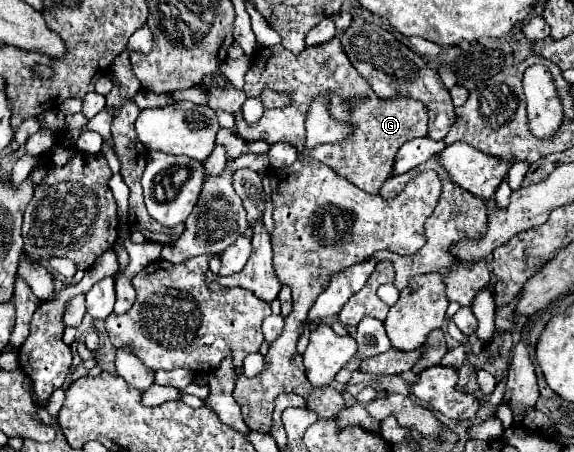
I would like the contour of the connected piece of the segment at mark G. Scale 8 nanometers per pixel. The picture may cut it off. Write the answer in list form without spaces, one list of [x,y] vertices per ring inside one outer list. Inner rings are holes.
[[[334,37],[322,45],[306,47],[302,53],[294,55],[292,51],[284,49],[282,45],[262,47],[257,50],[250,69],[244,77],[243,91],[246,97],[258,98],[262,91],[272,89],[278,93],[288,93],[292,103],[282,109],[265,109],[262,119],[256,123],[246,123],[242,119],[241,111],[234,113],[236,120],[236,133],[244,141],[262,139],[266,143],[288,141],[298,151],[304,147],[304,117],[310,107],[310,101],[324,89],[334,89],[334,115],[336,119],[344,119],[354,123],[358,129],[354,135],[342,143],[320,145],[314,151],[314,157],[332,167],[336,173],[344,175],[356,187],[364,189],[370,195],[376,195],[386,179],[392,177],[396,151],[416,137],[428,135],[428,113],[426,107],[408,97],[382,101],[376,99],[376,93],[368,85],[368,81],[354,69],[350,59],[346,57],[340,39]],[[334,149],[334,151],[332,151]]]

